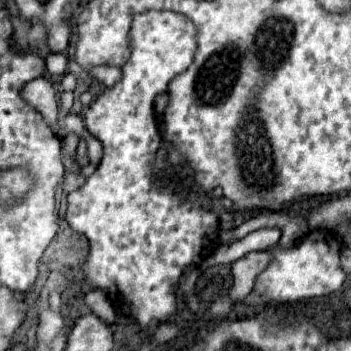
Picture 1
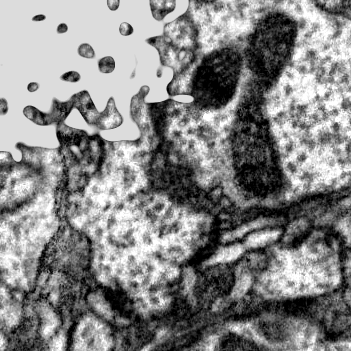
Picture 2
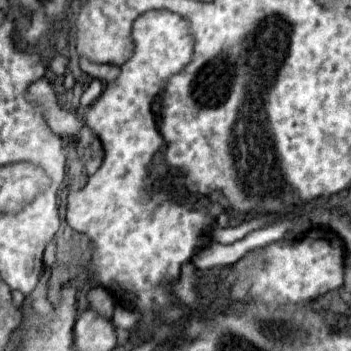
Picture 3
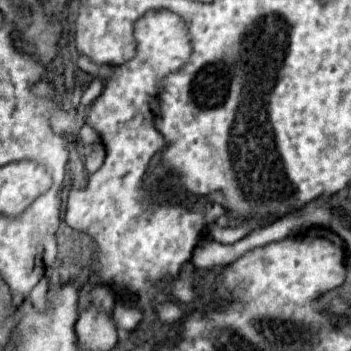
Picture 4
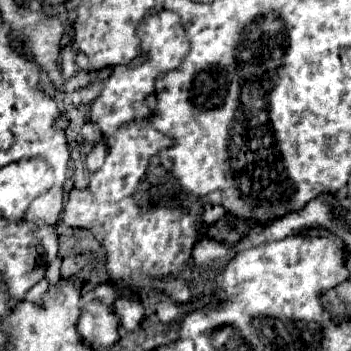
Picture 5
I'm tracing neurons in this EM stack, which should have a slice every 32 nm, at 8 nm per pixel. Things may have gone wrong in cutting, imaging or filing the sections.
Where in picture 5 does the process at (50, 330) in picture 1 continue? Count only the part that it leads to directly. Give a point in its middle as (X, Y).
(34, 295)

